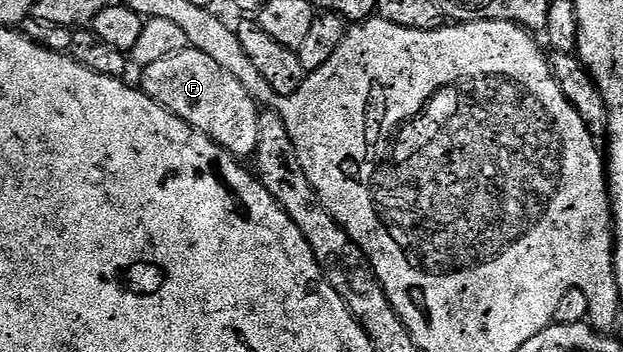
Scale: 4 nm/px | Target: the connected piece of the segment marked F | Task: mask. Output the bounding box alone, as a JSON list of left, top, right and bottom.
[137,45,261,137]

